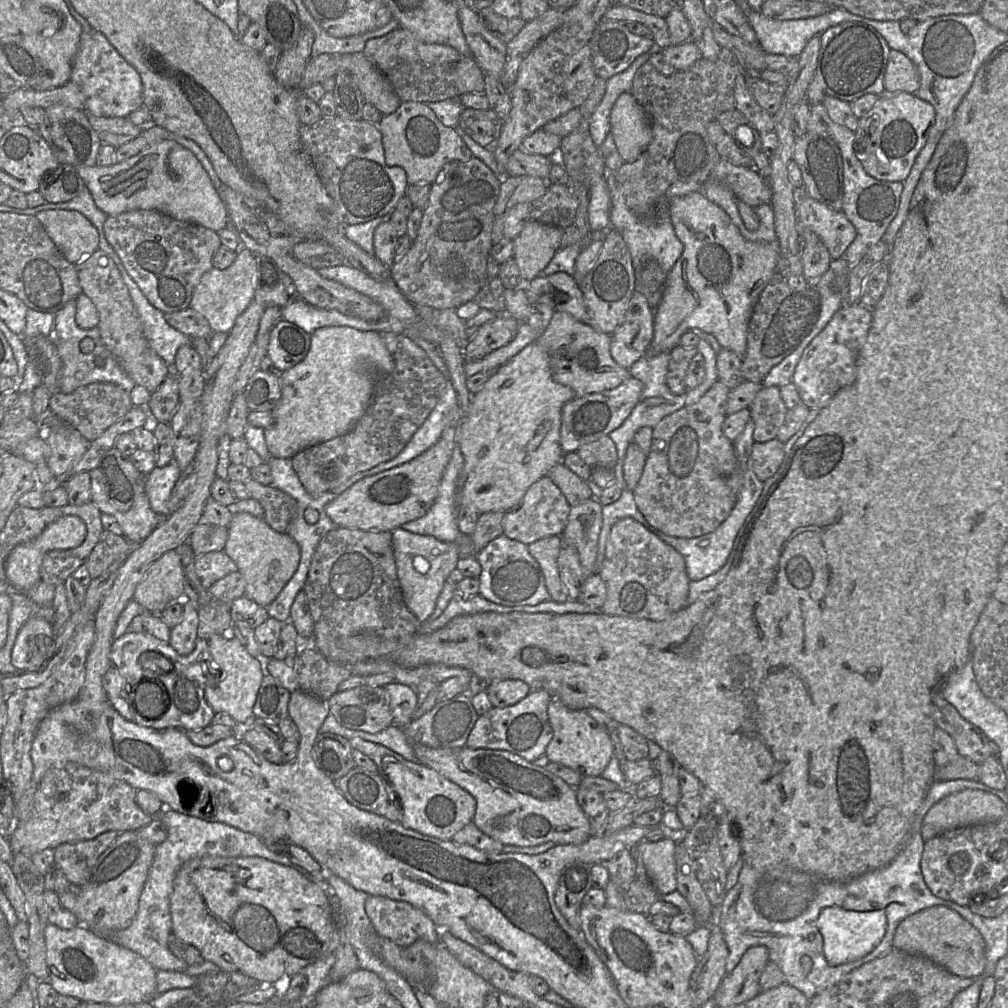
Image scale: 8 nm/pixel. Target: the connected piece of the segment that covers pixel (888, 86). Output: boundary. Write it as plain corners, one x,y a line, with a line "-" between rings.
891,49
884,74
884,94
915,94
919,86
920,75
915,64
902,52

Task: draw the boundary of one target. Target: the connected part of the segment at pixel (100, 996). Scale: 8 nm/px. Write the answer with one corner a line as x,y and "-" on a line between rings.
48,923
45,929
46,959
49,983
59,994
78,998
81,1002
96,1002
111,1005
127,1005
148,1002
156,994
156,969
138,953
102,937
83,925
62,929

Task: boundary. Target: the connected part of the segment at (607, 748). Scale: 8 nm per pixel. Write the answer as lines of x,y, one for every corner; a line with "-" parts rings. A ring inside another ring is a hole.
558,699
549,703
548,717
553,736
544,755
547,761
569,767
583,777
602,777
601,774
614,754
614,746
607,729
594,720
586,710
570,709

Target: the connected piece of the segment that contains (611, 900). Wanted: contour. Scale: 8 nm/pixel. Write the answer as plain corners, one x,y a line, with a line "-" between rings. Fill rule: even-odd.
635,879
628,889
619,888
611,880
605,888
606,907
648,915
650,906
659,899
651,882

